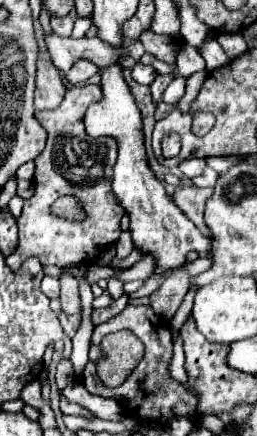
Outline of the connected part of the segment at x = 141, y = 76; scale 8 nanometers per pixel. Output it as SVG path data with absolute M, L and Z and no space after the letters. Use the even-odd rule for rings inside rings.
M136 63L130 71L132 71L132 79L136 83L142 83L142 85L150 85L156 79L156 71L144 63Z

